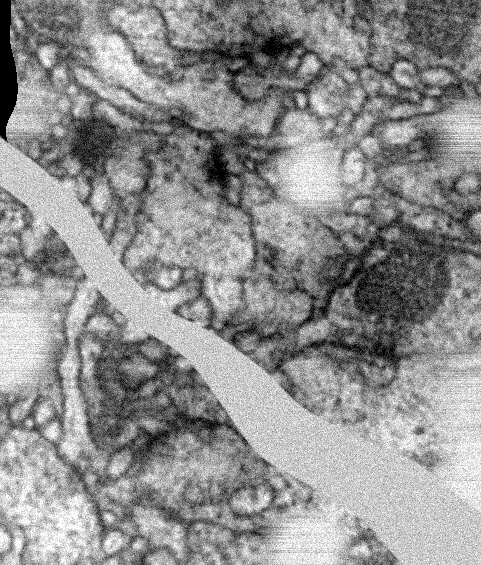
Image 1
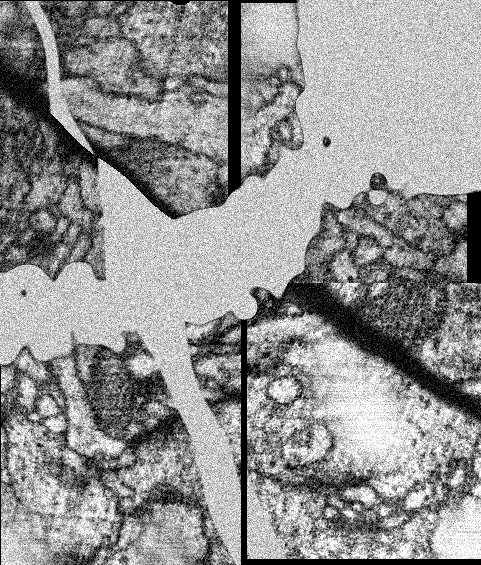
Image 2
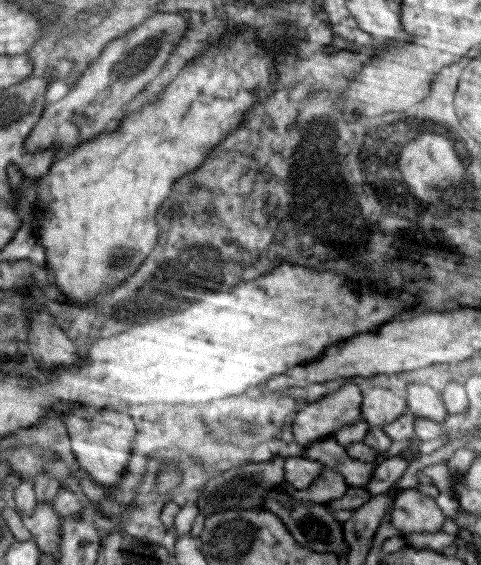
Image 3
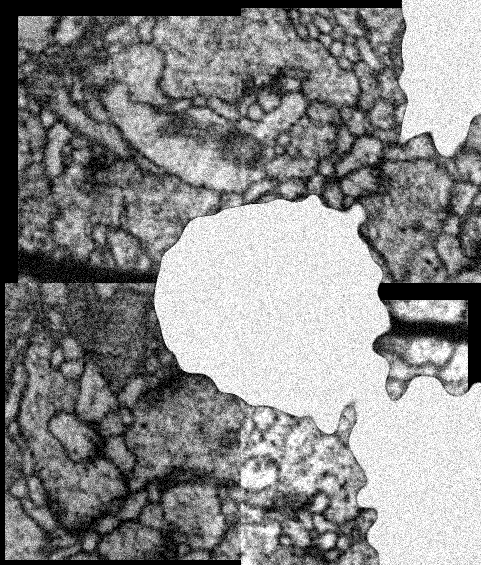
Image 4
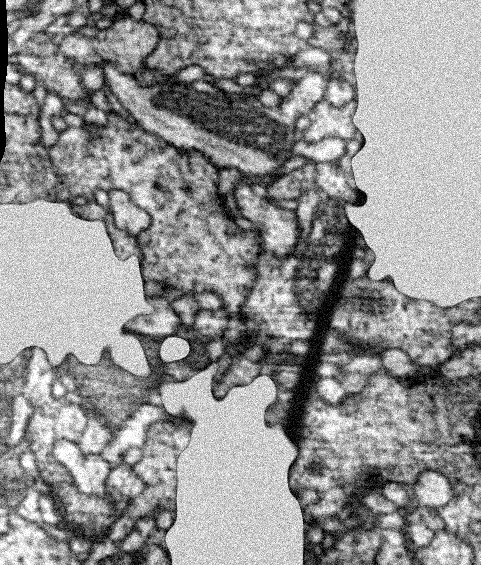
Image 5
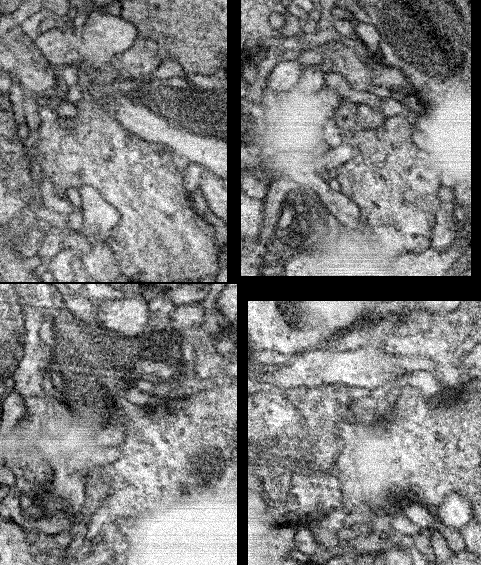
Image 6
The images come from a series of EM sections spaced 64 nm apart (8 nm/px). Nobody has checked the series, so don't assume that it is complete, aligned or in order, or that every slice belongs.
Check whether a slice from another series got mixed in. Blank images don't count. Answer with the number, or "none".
3

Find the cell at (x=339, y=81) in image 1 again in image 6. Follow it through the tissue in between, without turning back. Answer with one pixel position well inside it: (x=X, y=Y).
(x=312, y=81)

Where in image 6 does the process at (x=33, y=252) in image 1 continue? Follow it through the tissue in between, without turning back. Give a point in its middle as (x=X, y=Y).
(x=161, y=240)

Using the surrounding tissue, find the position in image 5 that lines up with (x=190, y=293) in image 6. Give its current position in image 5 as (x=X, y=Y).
(x=215, y=297)

